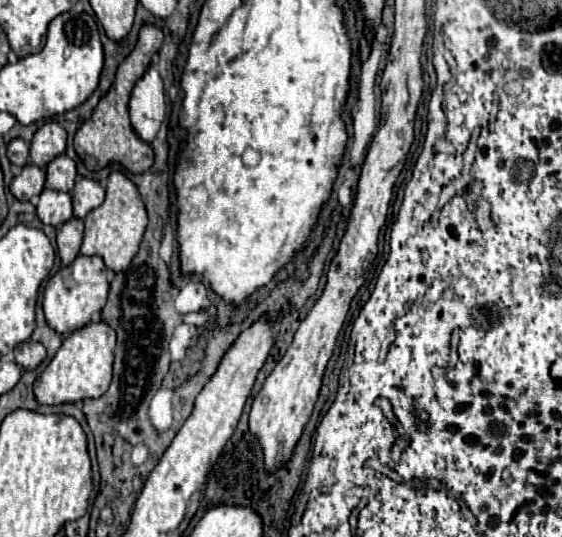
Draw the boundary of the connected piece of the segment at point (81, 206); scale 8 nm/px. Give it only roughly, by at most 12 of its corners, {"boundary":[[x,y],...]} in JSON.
{"boundary":[[93,179],[75,181],[73,215],[83,219],[103,203],[105,189]]}

